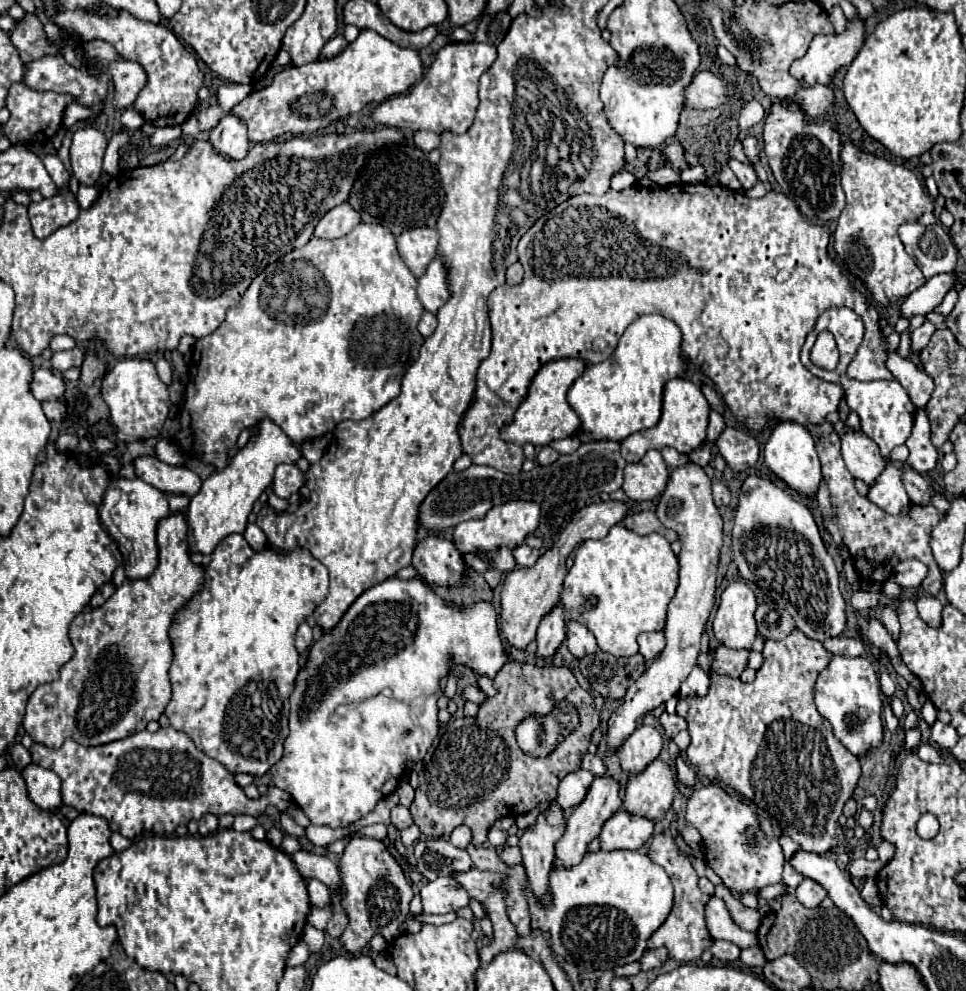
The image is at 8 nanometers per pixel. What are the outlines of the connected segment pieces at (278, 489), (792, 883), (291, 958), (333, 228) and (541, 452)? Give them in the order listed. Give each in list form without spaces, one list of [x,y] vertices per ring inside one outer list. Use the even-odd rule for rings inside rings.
[[[278,465],[272,481],[272,491],[282,497],[290,499],[298,489],[304,485],[304,475],[296,465]]]
[[[786,863],[786,867],[784,867],[784,879],[782,879],[784,885],[786,885],[786,887],[796,887],[802,879],[804,879],[804,877],[802,877],[800,873],[796,873],[796,871]]]
[[[300,940],[290,951],[286,964],[287,966],[304,965],[308,960],[310,951],[308,945],[303,940]]]
[[[342,203],[342,205],[330,209],[320,219],[320,223],[316,225],[314,237],[320,237],[320,239],[338,239],[338,237],[350,233],[358,223],[362,223],[360,213],[350,203]]]
[[[546,445],[546,447],[540,447],[540,449],[538,449],[536,461],[538,461],[540,465],[550,465],[550,463],[554,463],[558,457],[560,457],[560,453],[558,453],[556,449],[552,449],[550,445]]]

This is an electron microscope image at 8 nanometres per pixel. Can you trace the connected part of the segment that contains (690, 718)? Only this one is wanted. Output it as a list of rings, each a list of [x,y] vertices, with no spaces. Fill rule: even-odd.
[[[794,629],[786,639],[782,641],[766,641],[764,645],[764,663],[762,667],[758,669],[756,673],[756,679],[754,683],[742,683],[740,679],[734,679],[734,677],[728,677],[728,675],[712,675],[710,673],[710,653],[706,655],[700,655],[698,659],[698,665],[702,665],[702,669],[710,675],[710,691],[706,697],[686,697],[678,703],[678,715],[684,717],[688,721],[688,733],[690,733],[690,745],[688,745],[688,759],[692,765],[696,765],[698,773],[710,781],[718,781],[722,783],[724,787],[730,787],[734,789],[736,793],[740,793],[742,797],[750,799],[754,805],[758,805],[760,809],[764,809],[768,815],[772,815],[780,827],[782,827],[782,833],[792,837],[796,843],[800,843],[800,847],[804,851],[812,851],[812,853],[818,853],[818,855],[826,855],[830,849],[838,847],[842,841],[844,841],[844,831],[838,823],[838,817],[842,815],[842,807],[844,803],[852,797],[854,793],[854,787],[858,783],[858,777],[860,777],[860,761],[854,759],[854,755],[850,755],[850,751],[846,751],[846,747],[842,747],[842,743],[838,743],[838,739],[834,739],[834,733],[832,733],[832,727],[830,723],[818,713],[816,705],[814,705],[814,681],[818,677],[818,673],[822,669],[826,669],[826,665],[830,663],[832,659],[832,653],[828,649],[824,649],[822,643],[814,641],[814,639],[806,639],[806,635],[802,635],[798,629]]]

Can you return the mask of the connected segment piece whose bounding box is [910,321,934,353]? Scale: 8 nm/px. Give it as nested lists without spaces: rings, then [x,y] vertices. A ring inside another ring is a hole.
[[[926,321],[922,327],[912,331],[912,335],[910,335],[910,351],[912,353],[920,353],[926,347],[926,329],[934,329],[934,325],[930,321]]]

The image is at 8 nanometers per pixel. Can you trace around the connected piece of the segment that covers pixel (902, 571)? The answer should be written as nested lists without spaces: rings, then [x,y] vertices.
[[[908,559],[896,567],[896,571],[890,579],[896,581],[900,587],[916,587],[918,589],[926,575],[928,575],[928,567],[922,561]]]

